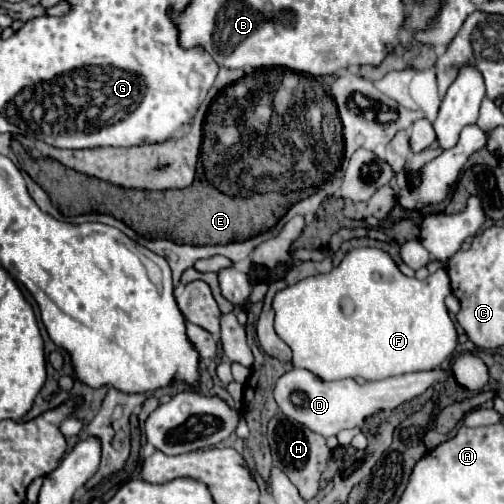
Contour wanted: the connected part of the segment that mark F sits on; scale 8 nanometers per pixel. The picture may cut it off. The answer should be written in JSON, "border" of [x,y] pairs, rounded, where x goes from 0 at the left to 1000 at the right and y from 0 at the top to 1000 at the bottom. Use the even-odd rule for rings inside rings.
{"border":[[[708,490],[696,494],[669,530],[661,530],[653,542],[629,542],[621,550],[605,550],[597,558],[589,558],[589,565],[573,565],[558,577],[550,577],[550,585],[542,589],[542,617],[546,617],[546,661],[577,688],[581,696],[581,724],[585,728],[601,728],[617,740],[625,740],[629,748],[637,748],[641,756],[669,756],[669,752],[704,752],[704,748],[720,748],[724,756],[752,756],[752,752],[768,752],[768,748],[792,748],[804,740],[827,740],[827,736],[851,736],[871,728],[883,712],[891,712],[907,688],[907,657],[903,645],[883,613],[883,589],[895,581],[891,558],[887,558],[887,532],[875,530],[867,534],[859,546],[851,546],[847,554],[831,558],[823,550],[804,550],[792,530],[780,522],[776,506],[764,502],[760,494],[748,490]]]}

